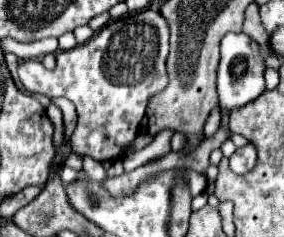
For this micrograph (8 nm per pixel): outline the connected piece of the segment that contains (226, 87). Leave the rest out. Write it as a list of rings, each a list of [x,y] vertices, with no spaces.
[[[227,33],[221,41],[221,61],[217,69],[217,93],[223,111],[231,111],[235,107],[241,107],[257,99],[265,91],[263,71],[265,71],[265,61],[261,57],[259,45],[245,33]]]

